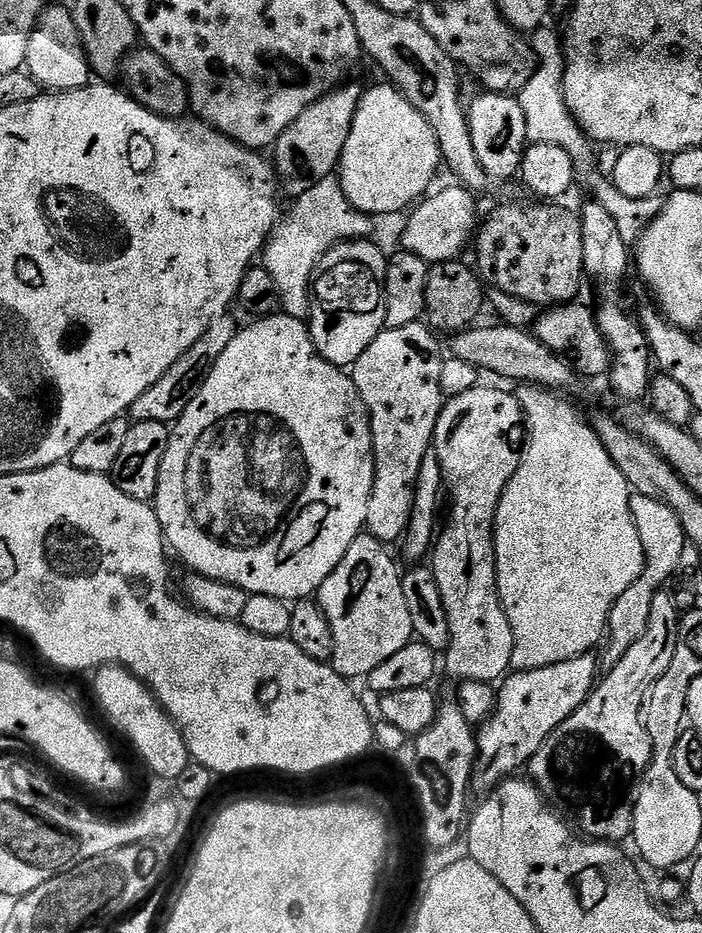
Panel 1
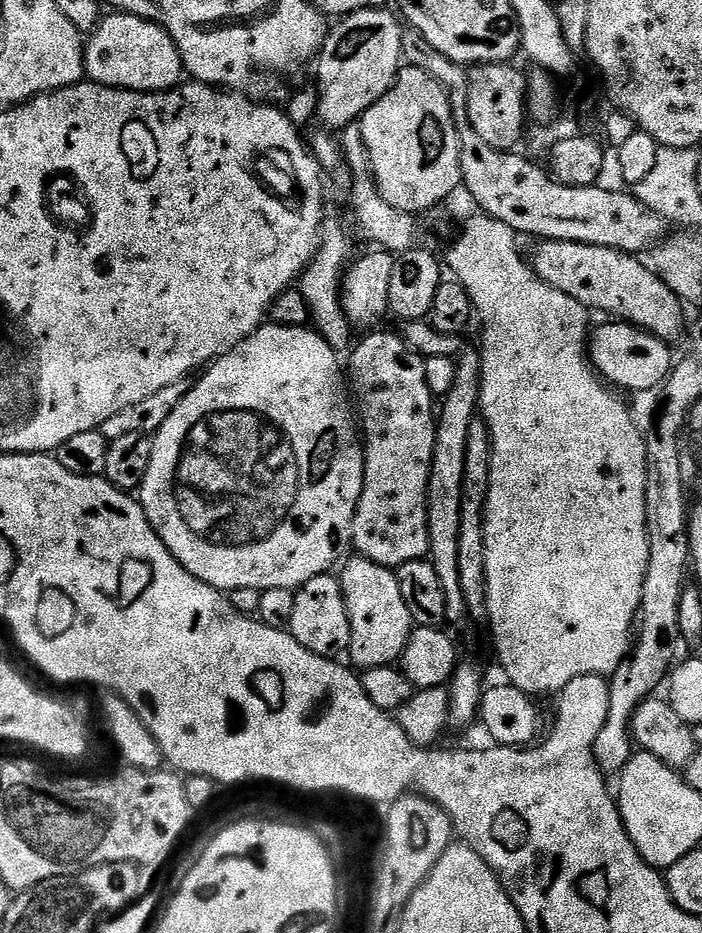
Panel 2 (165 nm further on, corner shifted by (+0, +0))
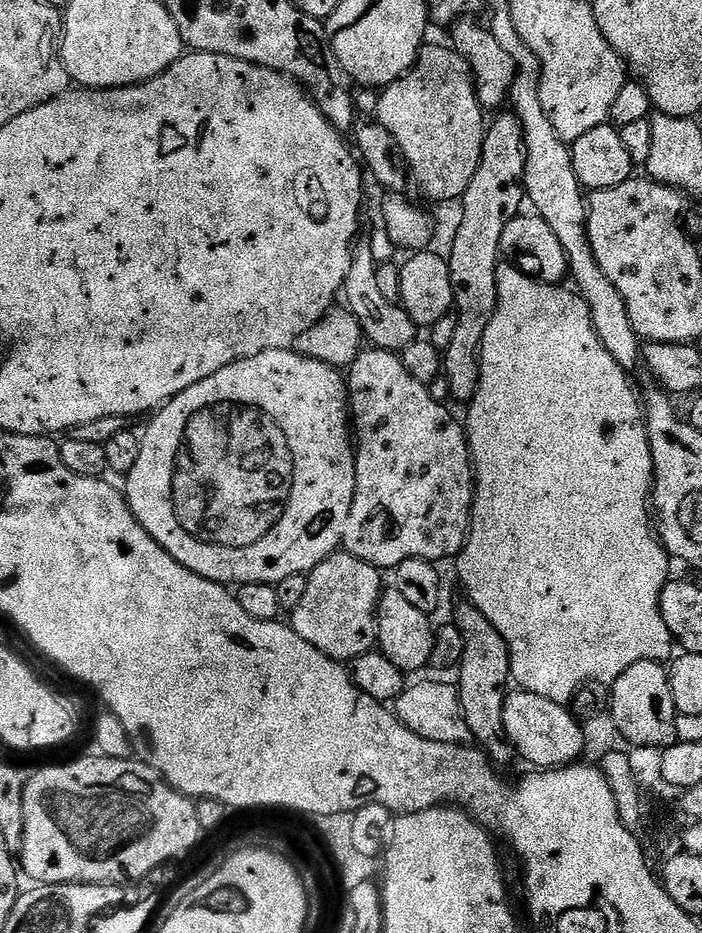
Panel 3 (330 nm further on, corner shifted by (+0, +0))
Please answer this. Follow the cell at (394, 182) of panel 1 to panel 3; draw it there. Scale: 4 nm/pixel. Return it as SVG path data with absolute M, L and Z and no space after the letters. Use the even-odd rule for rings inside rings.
M425 43L411 70L380 92L374 116L400 148L415 187L417 184L432 200L459 201L463 197L466 186L470 186L470 178L474 178L474 170L478 170L486 131L486 112L480 107L472 73L464 57L451 47Z

